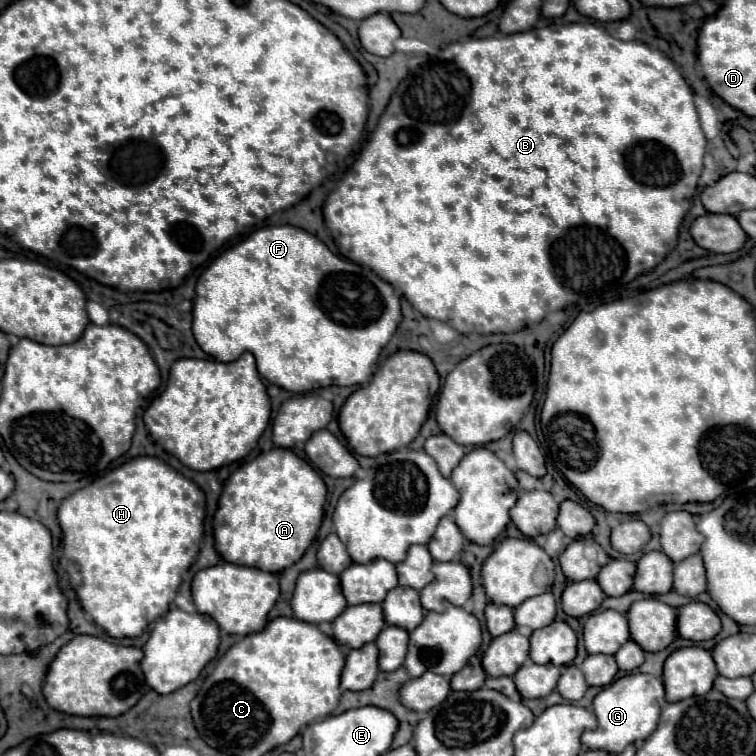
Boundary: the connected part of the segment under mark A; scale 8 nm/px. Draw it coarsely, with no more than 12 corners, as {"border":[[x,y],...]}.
{"border":[[291,450],[239,466],[213,516],[225,562],[295,564],[323,478]]}

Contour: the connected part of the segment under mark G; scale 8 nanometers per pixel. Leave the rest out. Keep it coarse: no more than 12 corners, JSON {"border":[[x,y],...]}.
{"border":[[627,674],[593,700],[587,750],[623,752],[657,728],[663,682]]}

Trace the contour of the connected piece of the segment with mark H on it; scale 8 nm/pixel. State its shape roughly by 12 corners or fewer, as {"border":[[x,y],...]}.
{"border":[[133,458],[57,510],[83,610],[135,638],[177,594],[205,494]]}

